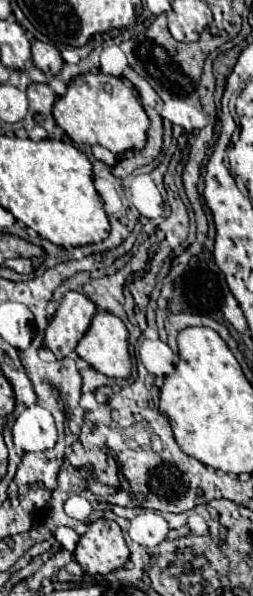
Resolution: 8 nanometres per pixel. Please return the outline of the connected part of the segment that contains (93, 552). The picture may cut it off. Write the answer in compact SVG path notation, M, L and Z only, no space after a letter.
M97 519L89 523L89 531L79 539L73 555L85 573L105 575L127 563L129 547L115 521Z

